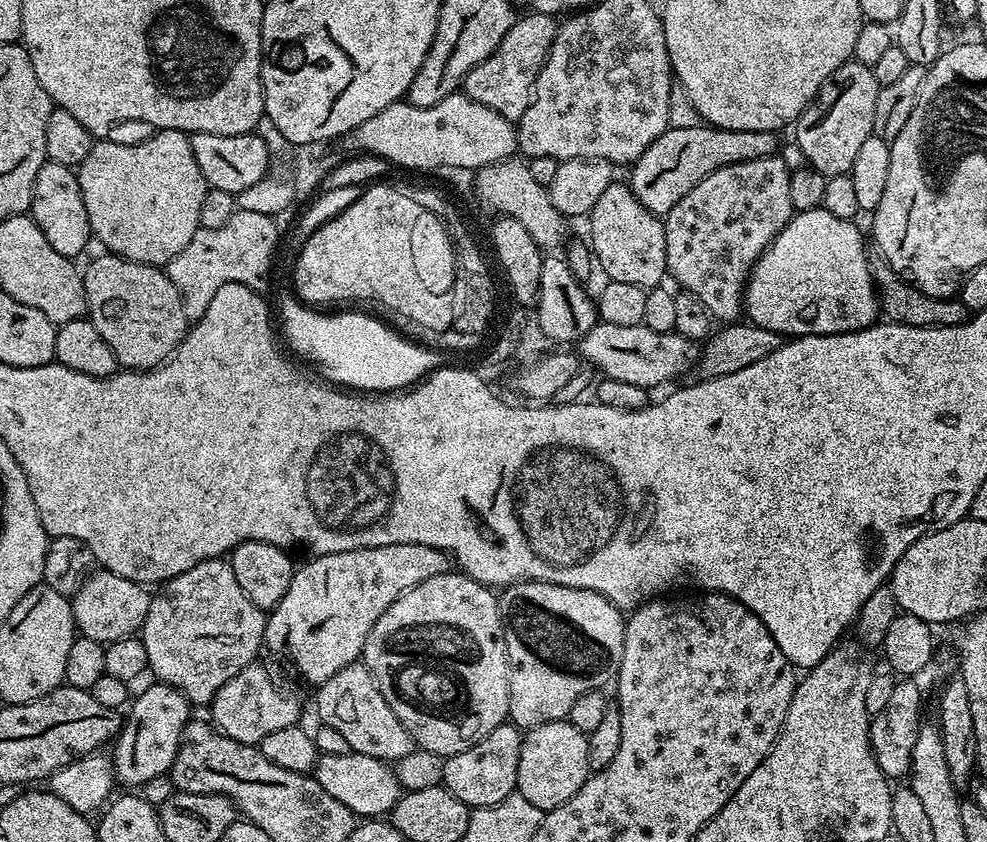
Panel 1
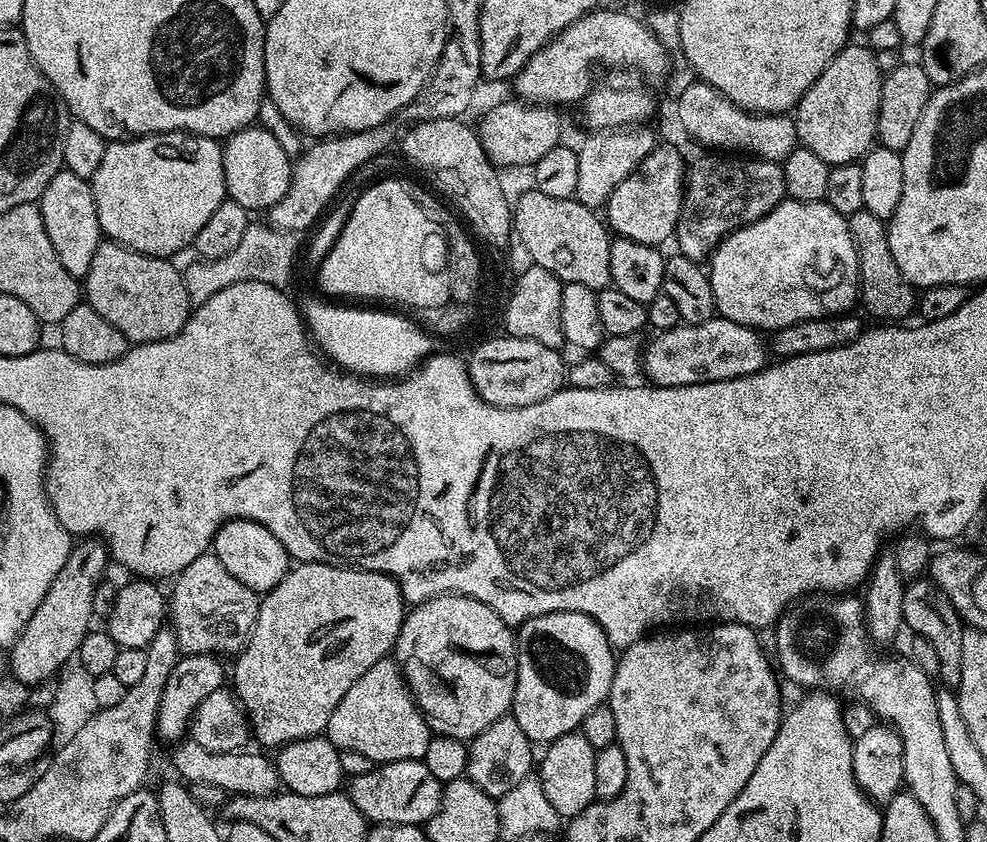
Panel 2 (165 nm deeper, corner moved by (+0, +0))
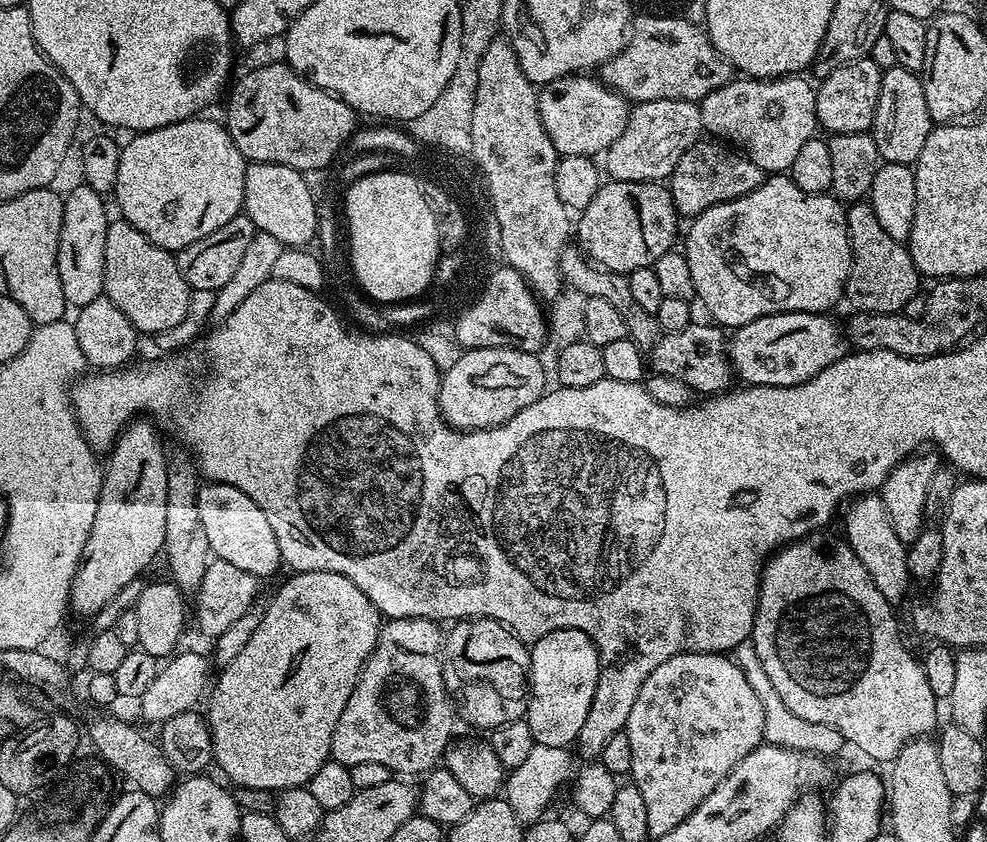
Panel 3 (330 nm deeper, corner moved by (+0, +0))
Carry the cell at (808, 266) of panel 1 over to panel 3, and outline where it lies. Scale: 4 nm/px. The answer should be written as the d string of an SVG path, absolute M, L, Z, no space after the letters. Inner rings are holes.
M772 174L750 194L710 206L688 228L682 251L690 262L695 299L704 303L711 319L728 330L740 328L754 318L779 312L827 313L844 296L852 265L845 205L831 194L815 196L798 190L791 178Z

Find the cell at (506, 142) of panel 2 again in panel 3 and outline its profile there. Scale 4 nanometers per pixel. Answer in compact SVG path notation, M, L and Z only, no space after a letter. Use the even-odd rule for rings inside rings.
M569 74L563 76L554 82L543 85L539 89L538 95L542 126L546 126L546 134L550 138L550 142L554 142L556 151L560 156L599 157L607 152L609 146L618 139L618 134L622 134L622 130L626 130L626 122L630 111L629 101L612 88L607 88L595 75Z

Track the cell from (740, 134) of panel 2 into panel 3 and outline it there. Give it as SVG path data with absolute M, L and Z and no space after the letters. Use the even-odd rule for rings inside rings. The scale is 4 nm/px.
M800 74L776 80L733 78L718 90L710 90L698 101L704 132L743 152L766 174L787 173L798 150L818 132L816 88L804 78Z

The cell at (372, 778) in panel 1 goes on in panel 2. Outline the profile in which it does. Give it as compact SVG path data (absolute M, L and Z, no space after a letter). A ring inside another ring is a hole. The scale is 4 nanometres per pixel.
M399 760L389 764L377 764L366 774L351 777L346 791L365 820L372 824L423 826L440 805L444 784L434 778L424 760Z

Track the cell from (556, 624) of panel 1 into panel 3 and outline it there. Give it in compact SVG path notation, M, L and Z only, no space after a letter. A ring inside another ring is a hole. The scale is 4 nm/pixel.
M573 628L554 630L531 645L530 695L526 719L537 744L559 748L575 745L576 736L582 730L582 722L586 722L586 714L590 714L590 706L594 702L594 690L598 686L599 677L600 655L596 649L596 643L582 630Z

